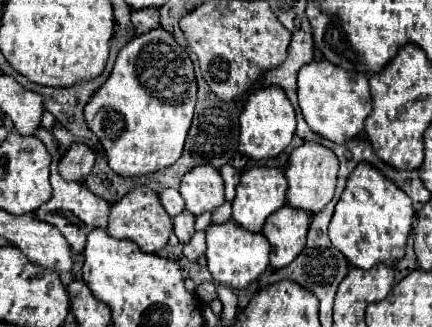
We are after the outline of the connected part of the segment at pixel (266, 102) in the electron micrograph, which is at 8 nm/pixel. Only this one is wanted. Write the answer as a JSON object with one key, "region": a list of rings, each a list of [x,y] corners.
{"region":[[[270,85],[250,93],[240,113],[240,143],[238,143],[240,153],[258,161],[276,157],[290,145],[294,133],[296,133],[296,113],[280,87]]]}

